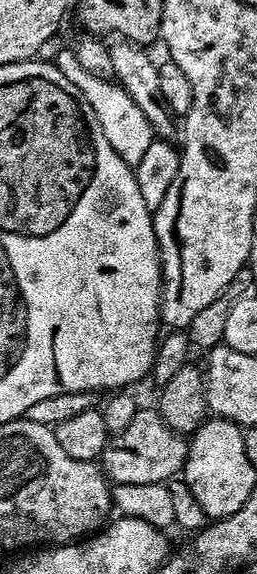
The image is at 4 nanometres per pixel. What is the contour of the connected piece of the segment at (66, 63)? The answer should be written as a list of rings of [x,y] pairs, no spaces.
[[[66,48],[59,53],[55,65],[59,72],[63,72],[63,76],[67,76],[67,80],[71,80],[71,84],[75,84],[75,88],[83,92],[83,96],[91,104],[99,120],[99,128],[103,128],[103,136],[107,136],[107,144],[111,144],[111,148],[119,152],[119,156],[128,166],[136,168],[139,160],[143,160],[147,147],[155,140],[151,124],[147,116],[143,116],[139,104],[135,104],[135,100],[131,100],[131,96],[127,96],[125,89],[118,86],[116,81],[99,80],[99,76],[91,76],[91,72],[86,72],[83,64],[75,60],[72,49]]]

